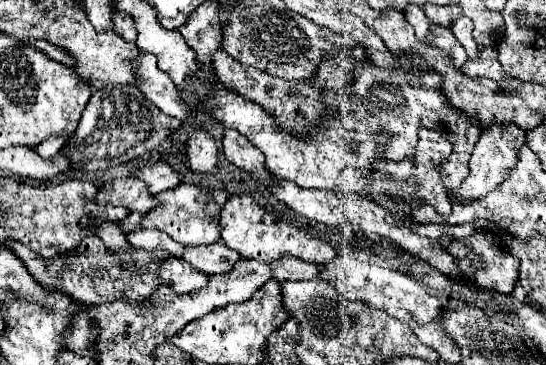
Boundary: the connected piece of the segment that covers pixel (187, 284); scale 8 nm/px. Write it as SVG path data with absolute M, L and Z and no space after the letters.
M174 257L162 261L156 275L160 279L160 285L170 285L170 289L174 289L178 295L202 289L202 285L206 285L208 281L204 273L196 271L186 261Z

